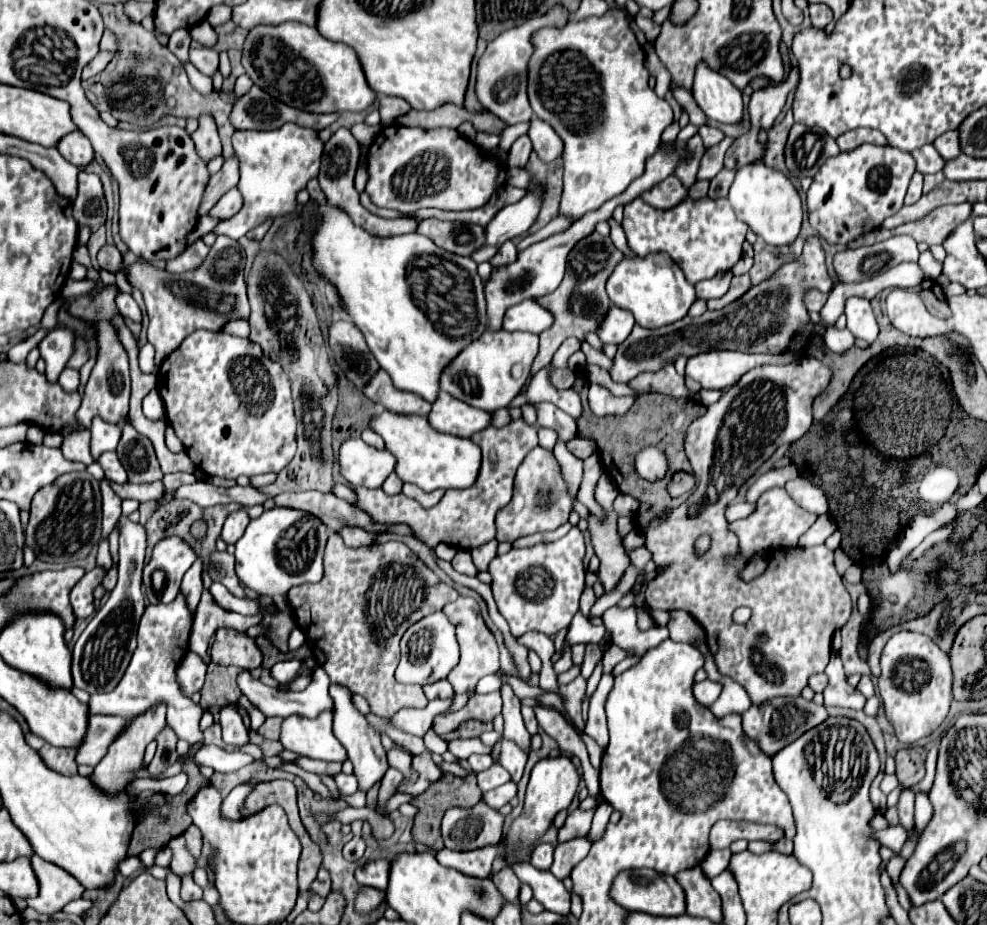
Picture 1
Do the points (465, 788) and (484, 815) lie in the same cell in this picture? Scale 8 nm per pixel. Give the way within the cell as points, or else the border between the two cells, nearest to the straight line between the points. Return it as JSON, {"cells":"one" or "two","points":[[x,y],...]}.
{"cells":"two","points":[[445,848],[445,844],[442,838],[442,820],[444,814],[449,809],[459,807],[471,808],[474,807],[479,801],[482,801]]}

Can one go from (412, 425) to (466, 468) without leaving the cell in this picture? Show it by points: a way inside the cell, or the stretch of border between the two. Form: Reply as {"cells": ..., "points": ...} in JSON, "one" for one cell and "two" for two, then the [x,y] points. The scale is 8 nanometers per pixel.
{"cells":"one","points":[[461,467]]}

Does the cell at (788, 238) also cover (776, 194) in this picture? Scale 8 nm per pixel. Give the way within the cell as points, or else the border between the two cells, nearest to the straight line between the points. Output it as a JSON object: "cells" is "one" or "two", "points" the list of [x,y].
{"cells":"one","points":[[782,237]]}

